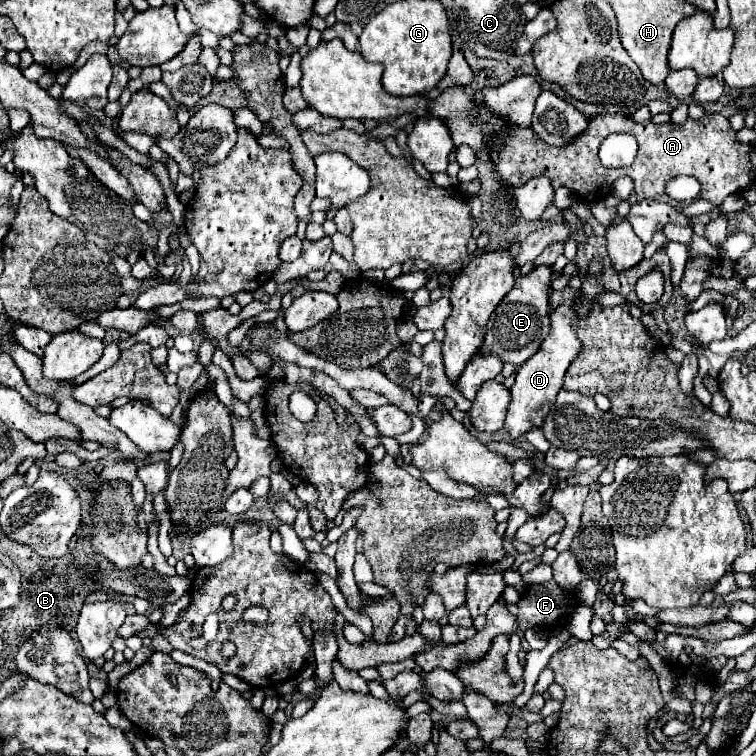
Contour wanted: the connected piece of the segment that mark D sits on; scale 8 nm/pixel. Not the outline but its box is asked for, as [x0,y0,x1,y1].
[505,305,581,439]

